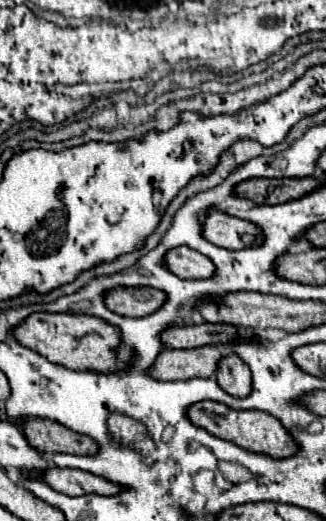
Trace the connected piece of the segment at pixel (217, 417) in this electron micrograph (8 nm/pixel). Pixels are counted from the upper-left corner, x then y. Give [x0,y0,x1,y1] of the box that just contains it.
[188,400,296,458]

